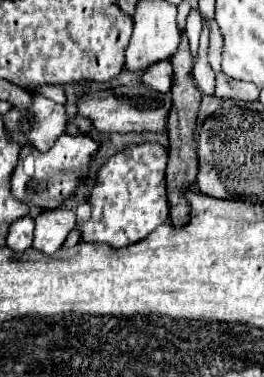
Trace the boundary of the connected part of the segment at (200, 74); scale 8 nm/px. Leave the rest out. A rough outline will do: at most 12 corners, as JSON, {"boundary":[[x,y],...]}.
{"boundary":[[201,37],[195,59],[197,87],[213,95],[215,71],[207,61],[209,37]]}

